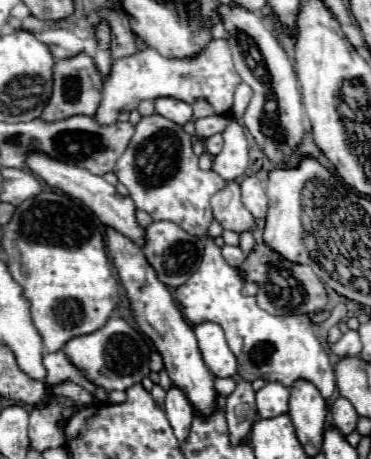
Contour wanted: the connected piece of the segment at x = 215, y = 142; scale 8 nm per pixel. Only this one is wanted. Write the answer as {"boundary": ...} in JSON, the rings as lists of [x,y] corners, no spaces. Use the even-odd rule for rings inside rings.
{"boundary":[[[216,134],[216,136],[210,136],[208,140],[204,140],[206,152],[208,152],[208,154],[212,154],[212,156],[220,154],[220,150],[222,150],[222,144],[224,144],[224,140],[222,140],[222,134]]]}

